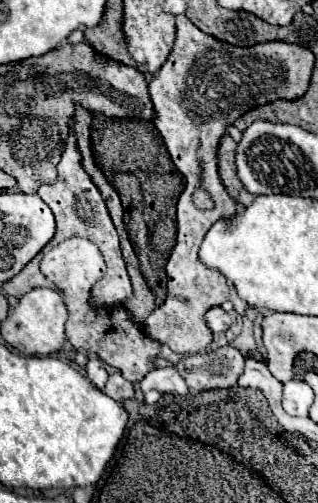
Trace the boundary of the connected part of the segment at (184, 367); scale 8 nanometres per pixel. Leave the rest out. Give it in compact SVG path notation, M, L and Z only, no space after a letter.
M224 345L208 353L188 355L176 367L190 391L234 387L244 371L244 355L238 349Z

